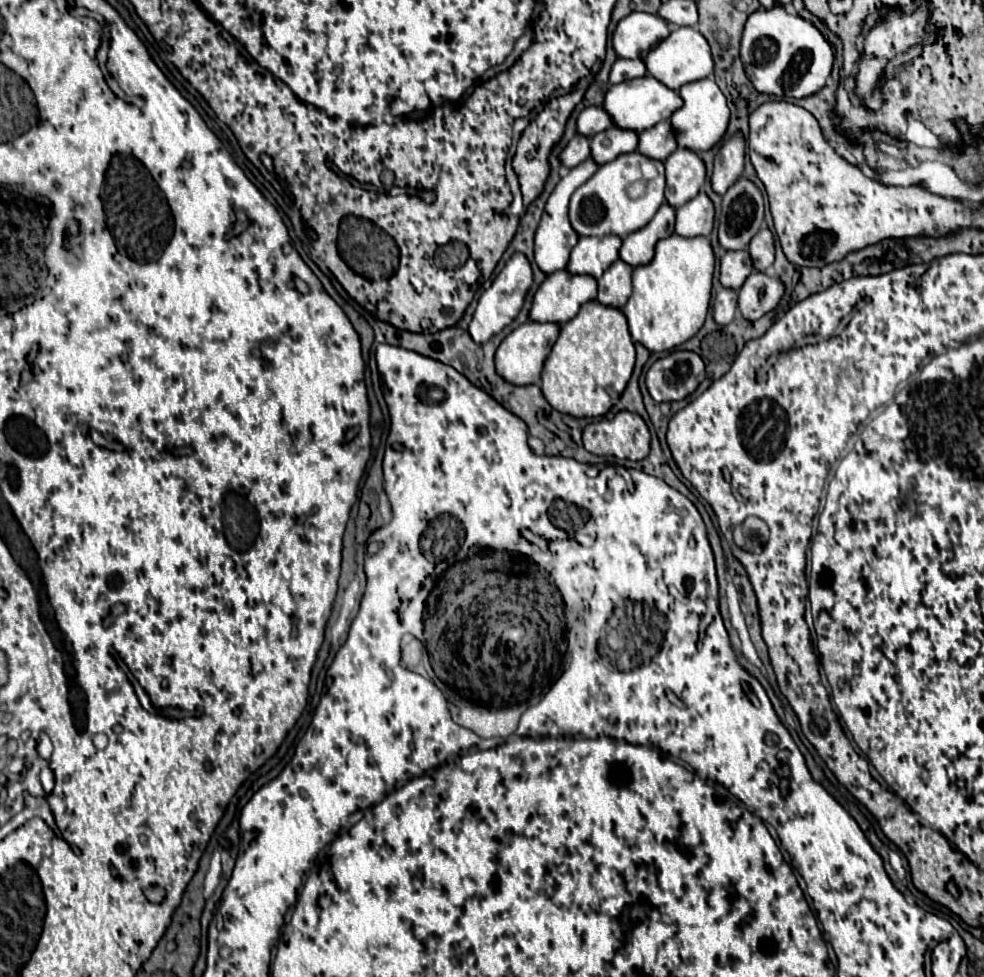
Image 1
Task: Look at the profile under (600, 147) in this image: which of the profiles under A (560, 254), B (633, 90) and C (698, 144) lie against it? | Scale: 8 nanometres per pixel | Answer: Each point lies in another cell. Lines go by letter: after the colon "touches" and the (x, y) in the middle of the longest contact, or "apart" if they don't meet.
A: touches (594, 160)
B: touches (625, 128)
C: apart

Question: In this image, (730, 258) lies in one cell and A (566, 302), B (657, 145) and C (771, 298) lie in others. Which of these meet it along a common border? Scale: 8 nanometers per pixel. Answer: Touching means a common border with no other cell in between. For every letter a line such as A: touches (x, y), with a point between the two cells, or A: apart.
A: apart
B: apart
C: touches (745, 279)

